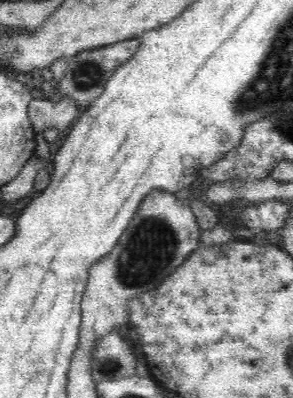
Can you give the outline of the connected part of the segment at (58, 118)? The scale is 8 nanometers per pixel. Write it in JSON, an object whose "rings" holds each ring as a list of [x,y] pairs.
{"rings":[[[69,95],[61,97],[53,104],[50,99],[32,98],[28,106],[28,115],[35,131],[56,128],[67,131],[81,113],[81,105]]]}

